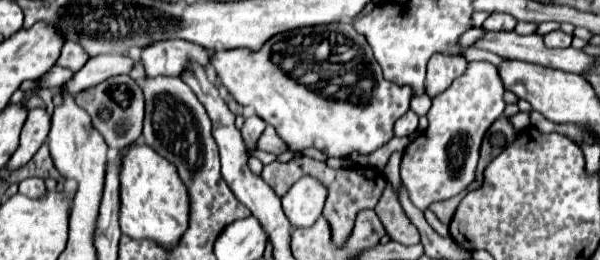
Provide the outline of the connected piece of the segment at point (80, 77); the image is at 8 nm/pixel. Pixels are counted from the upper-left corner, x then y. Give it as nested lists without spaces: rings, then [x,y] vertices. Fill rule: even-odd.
[[[99,54],[99,56],[91,58],[79,72],[75,72],[75,78],[69,84],[65,84],[63,88],[67,92],[79,92],[79,90],[95,86],[95,84],[99,84],[111,76],[129,74],[131,66],[133,66],[133,60],[129,60],[125,56]]]

